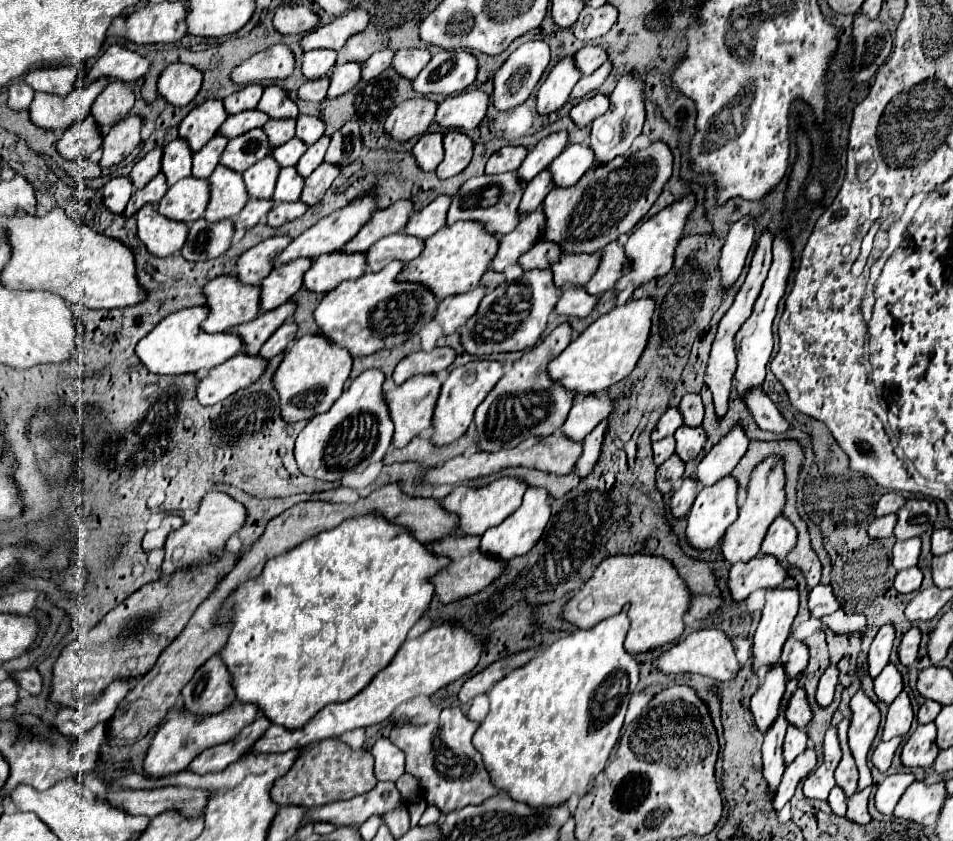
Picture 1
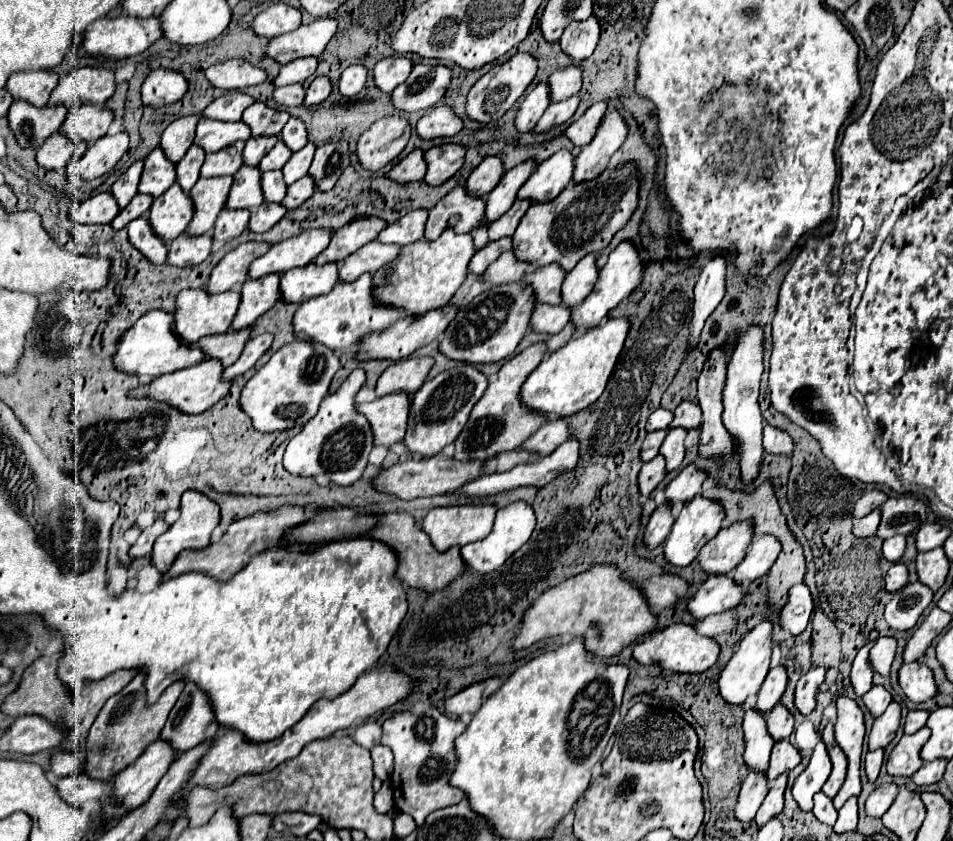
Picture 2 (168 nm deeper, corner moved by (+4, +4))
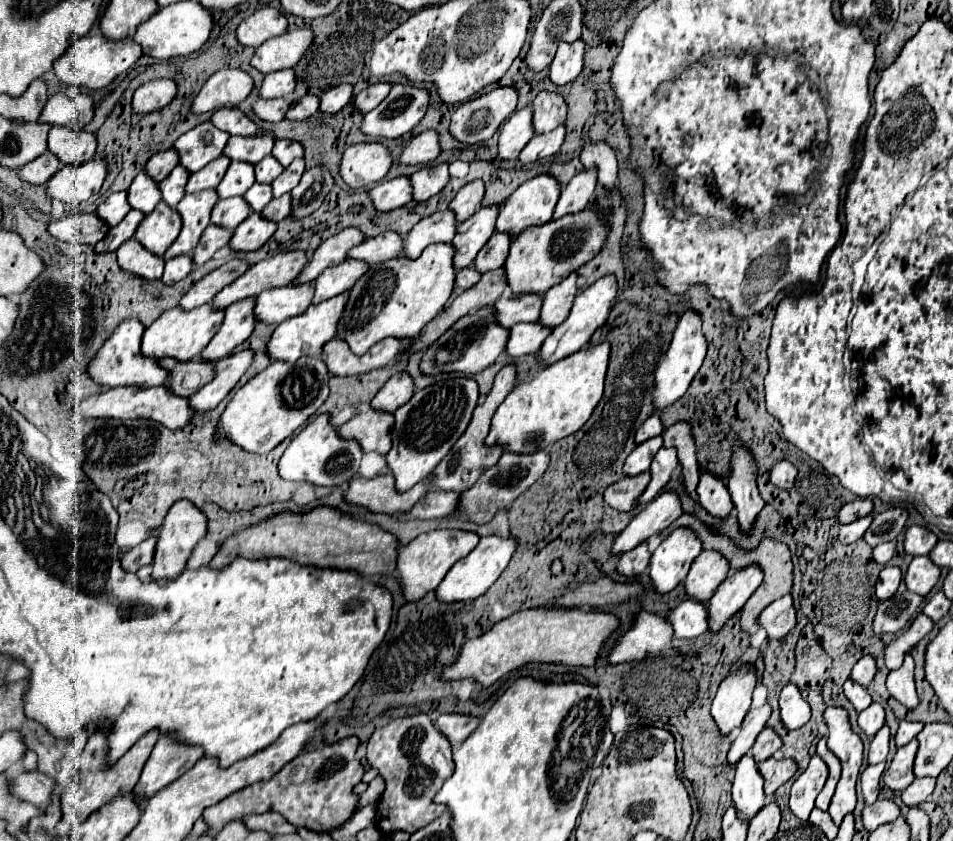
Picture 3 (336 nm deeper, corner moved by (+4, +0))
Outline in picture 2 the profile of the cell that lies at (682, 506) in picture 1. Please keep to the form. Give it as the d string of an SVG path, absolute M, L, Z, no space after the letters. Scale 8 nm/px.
M663 502L663 504L659 504L655 508L655 512L653 512L653 516L651 516L649 524L647 524L647 530L645 530L645 544L649 548L659 546L667 538L667 534L671 532L671 526L675 522L671 508L673 506L669 502Z

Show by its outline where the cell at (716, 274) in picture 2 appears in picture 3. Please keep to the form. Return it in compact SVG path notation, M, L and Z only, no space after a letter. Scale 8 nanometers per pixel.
M691 310L685 316L681 316L681 320L679 320L675 332L673 332L673 340L669 342L669 348L665 352L665 358L657 366L655 386L653 386L653 406L655 406L655 412L671 406L673 402L677 402L685 394L685 390L689 388L693 376L699 372L699 368L703 364L705 352L707 352L707 342L701 336L701 316Z

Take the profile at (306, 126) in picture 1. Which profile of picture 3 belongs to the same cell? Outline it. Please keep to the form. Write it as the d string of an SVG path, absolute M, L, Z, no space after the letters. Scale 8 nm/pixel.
M277 140L271 154L281 162L281 166L287 168L295 158L303 158L303 146L293 140Z

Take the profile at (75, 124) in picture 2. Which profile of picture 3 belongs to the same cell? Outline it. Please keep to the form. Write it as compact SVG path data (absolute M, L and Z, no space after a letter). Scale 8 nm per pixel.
M53 126L49 130L49 140L47 140L47 150L53 152L61 164L85 164L93 158L95 154L95 134L89 132L73 132L67 126Z

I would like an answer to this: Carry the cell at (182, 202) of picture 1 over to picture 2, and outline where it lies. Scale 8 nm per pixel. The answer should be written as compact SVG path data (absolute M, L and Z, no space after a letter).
M173 184L163 196L157 196L149 210L149 222L157 236L167 244L177 238L189 226L193 218L193 202L189 202L187 192L181 192L179 184Z

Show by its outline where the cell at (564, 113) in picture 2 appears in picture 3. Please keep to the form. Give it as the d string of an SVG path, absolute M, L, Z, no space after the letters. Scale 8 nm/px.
M559 126L553 132L547 132L541 136L533 136L527 142L527 146L521 150L519 162L521 164L533 164L537 160L555 156L563 144L563 138L565 138L565 126Z

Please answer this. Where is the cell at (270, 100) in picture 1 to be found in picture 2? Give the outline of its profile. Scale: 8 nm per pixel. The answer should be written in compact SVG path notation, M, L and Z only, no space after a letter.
M253 102L243 112L243 122L251 126L251 136L275 136L281 134L283 126L291 116L287 112L279 112L269 108L265 102Z

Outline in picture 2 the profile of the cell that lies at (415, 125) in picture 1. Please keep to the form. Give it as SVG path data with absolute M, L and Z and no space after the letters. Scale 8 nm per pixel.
M391 114L377 120L361 138L357 146L359 162L369 170L379 170L397 158L407 146L411 124L401 114Z

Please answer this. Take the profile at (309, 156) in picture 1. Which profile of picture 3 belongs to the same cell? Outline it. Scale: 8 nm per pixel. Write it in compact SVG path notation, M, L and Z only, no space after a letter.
M303 158L293 160L293 162L281 172L281 176L277 176L277 180L271 182L273 198L279 198L279 196L291 192L291 190L295 188L295 184L299 184L303 172L305 172L305 160L303 160Z

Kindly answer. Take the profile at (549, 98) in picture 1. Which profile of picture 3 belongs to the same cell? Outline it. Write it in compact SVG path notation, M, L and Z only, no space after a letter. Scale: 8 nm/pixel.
M531 106L513 112L513 116L503 124L499 134L497 160L517 160L519 152L533 138L531 126Z

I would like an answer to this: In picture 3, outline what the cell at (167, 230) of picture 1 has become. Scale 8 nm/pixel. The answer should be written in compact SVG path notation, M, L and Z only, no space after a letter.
M135 238L123 242L117 250L117 264L123 272L129 272L143 280L159 280L163 276L163 258L151 254Z

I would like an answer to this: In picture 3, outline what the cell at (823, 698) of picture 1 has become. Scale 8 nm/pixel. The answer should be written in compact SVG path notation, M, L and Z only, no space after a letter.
M787 684L779 694L779 710L781 710L781 722L783 728L795 730L801 728L805 714L809 720L809 704L801 698L801 692L795 684Z

